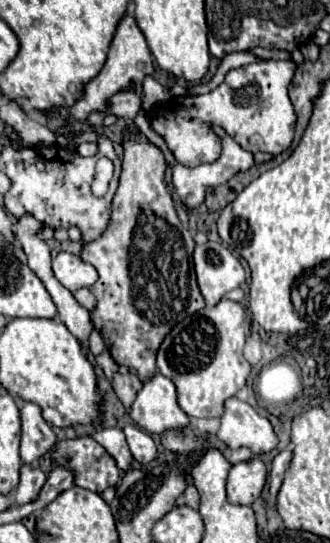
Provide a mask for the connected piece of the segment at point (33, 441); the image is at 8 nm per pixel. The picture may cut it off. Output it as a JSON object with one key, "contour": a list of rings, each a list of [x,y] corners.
{"contour":[[[32,402],[20,404],[20,416],[22,416],[22,444],[20,444],[20,456],[24,464],[38,464],[38,460],[50,452],[50,448],[56,444],[54,430],[44,422],[40,414],[40,406]]]}

